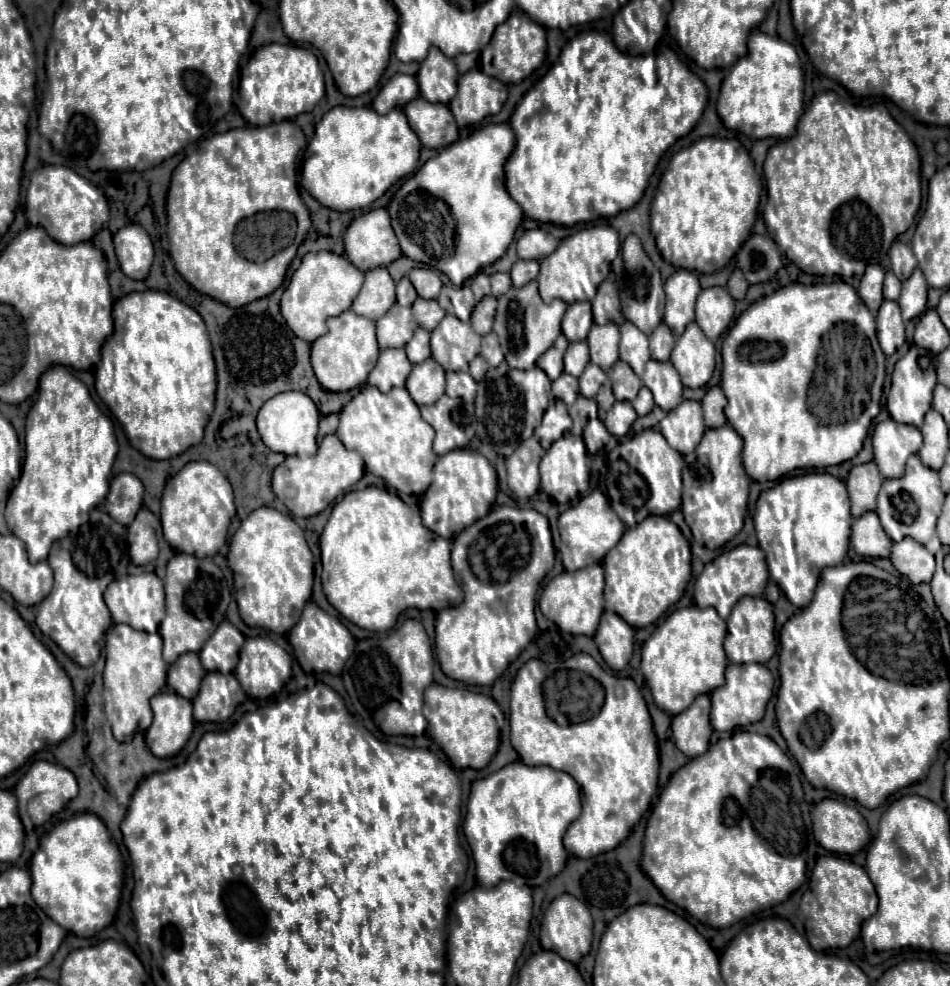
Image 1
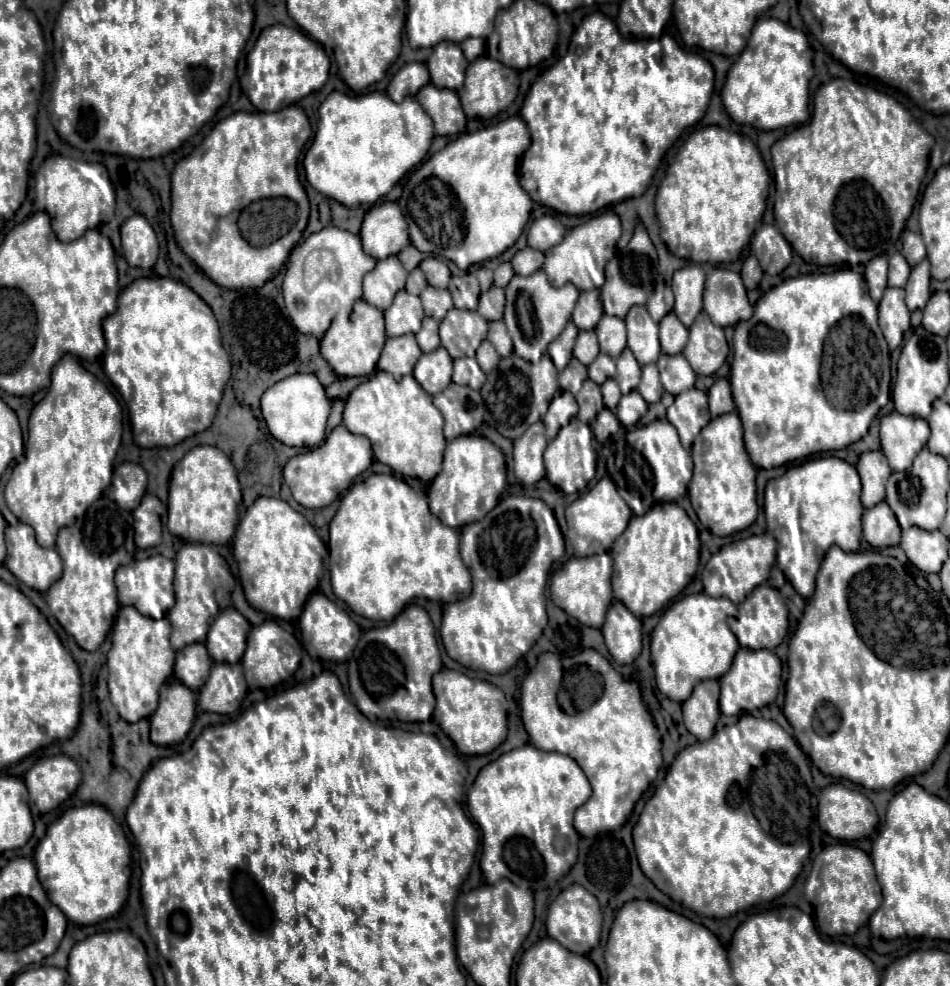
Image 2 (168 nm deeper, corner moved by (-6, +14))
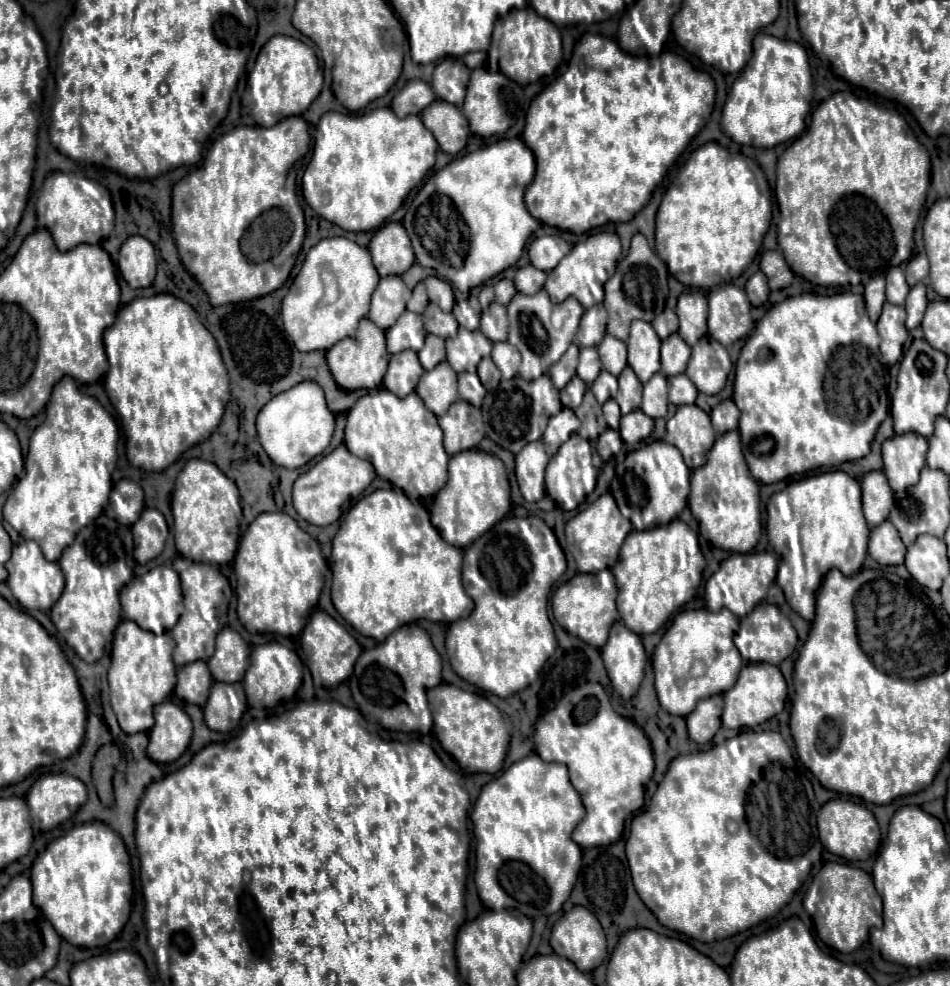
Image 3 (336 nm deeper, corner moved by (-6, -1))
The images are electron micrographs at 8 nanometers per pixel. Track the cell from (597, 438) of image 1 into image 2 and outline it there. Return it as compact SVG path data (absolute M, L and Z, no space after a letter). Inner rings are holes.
M603 408L603 410L597 414L595 422L591 424L591 430L593 430L593 434L595 434L595 438L597 438L599 442L605 442L609 436L613 436L613 434L622 427L625 428L621 422L619 424L617 414L611 412L611 410L607 410L607 408Z

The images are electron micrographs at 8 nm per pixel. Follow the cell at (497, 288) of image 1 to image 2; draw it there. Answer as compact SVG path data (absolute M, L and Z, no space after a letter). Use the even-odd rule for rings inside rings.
M501 262L501 264L495 268L495 286L505 288L513 276L515 276L515 272L513 272L511 264L509 264L509 262Z

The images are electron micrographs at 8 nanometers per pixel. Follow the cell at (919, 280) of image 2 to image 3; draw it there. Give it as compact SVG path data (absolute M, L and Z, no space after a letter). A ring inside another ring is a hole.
M917 283L915 287L911 287L909 295L907 295L907 303L905 303L905 309L907 309L907 329L913 329L921 323L923 315L925 315L925 309L927 309L927 297L925 297L925 283Z

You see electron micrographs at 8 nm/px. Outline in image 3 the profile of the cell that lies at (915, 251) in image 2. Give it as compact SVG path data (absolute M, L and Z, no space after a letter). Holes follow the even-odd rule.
M917 253L909 259L907 267L905 267L905 275L907 275L907 283L909 285L917 285L919 281L923 281L929 275L929 261L925 253Z

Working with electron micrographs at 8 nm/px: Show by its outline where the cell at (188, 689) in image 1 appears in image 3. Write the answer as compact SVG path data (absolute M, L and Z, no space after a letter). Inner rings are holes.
M205 661L189 663L187 667L177 669L177 687L175 695L187 703L195 703L199 707L205 705L209 689L211 689L211 673Z

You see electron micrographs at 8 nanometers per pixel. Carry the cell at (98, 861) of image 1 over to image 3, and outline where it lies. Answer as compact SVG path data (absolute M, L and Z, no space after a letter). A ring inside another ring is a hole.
M83 823L51 841L31 867L33 903L51 921L55 931L77 947L111 943L129 919L132 909L130 858L123 839L105 823Z

